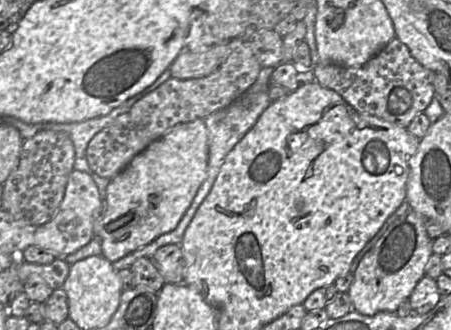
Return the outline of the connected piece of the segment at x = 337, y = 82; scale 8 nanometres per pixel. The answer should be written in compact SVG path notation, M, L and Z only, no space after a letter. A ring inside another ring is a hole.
M396 37L360 67L318 64L313 72L320 86L337 92L359 113L376 116L405 129L435 97L434 72L422 66Z

